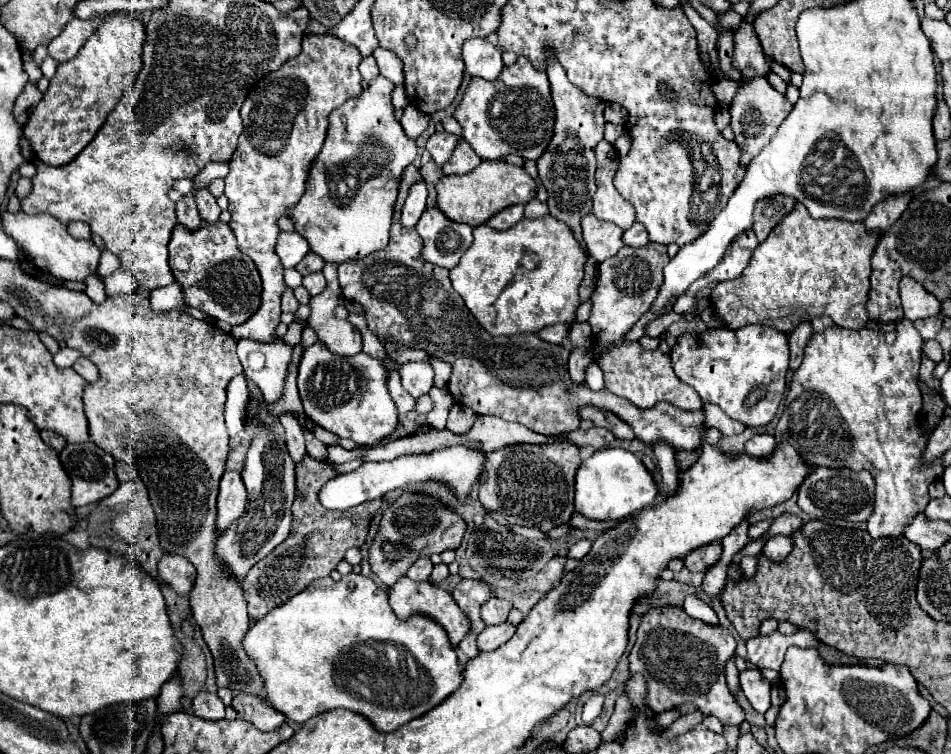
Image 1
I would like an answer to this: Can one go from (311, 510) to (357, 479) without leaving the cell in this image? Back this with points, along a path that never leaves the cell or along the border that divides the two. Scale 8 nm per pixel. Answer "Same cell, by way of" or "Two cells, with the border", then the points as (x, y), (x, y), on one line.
Two cells, with the border (337, 474), (336, 477), (329, 479), (323, 488), (320, 488), (318, 500), (324, 508), (328, 510), (349, 510), (364, 502), (382, 498)

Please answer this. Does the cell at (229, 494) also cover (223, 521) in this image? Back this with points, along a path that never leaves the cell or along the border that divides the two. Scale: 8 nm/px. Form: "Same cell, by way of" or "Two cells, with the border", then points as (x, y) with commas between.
Same cell, by way of (224, 507)

